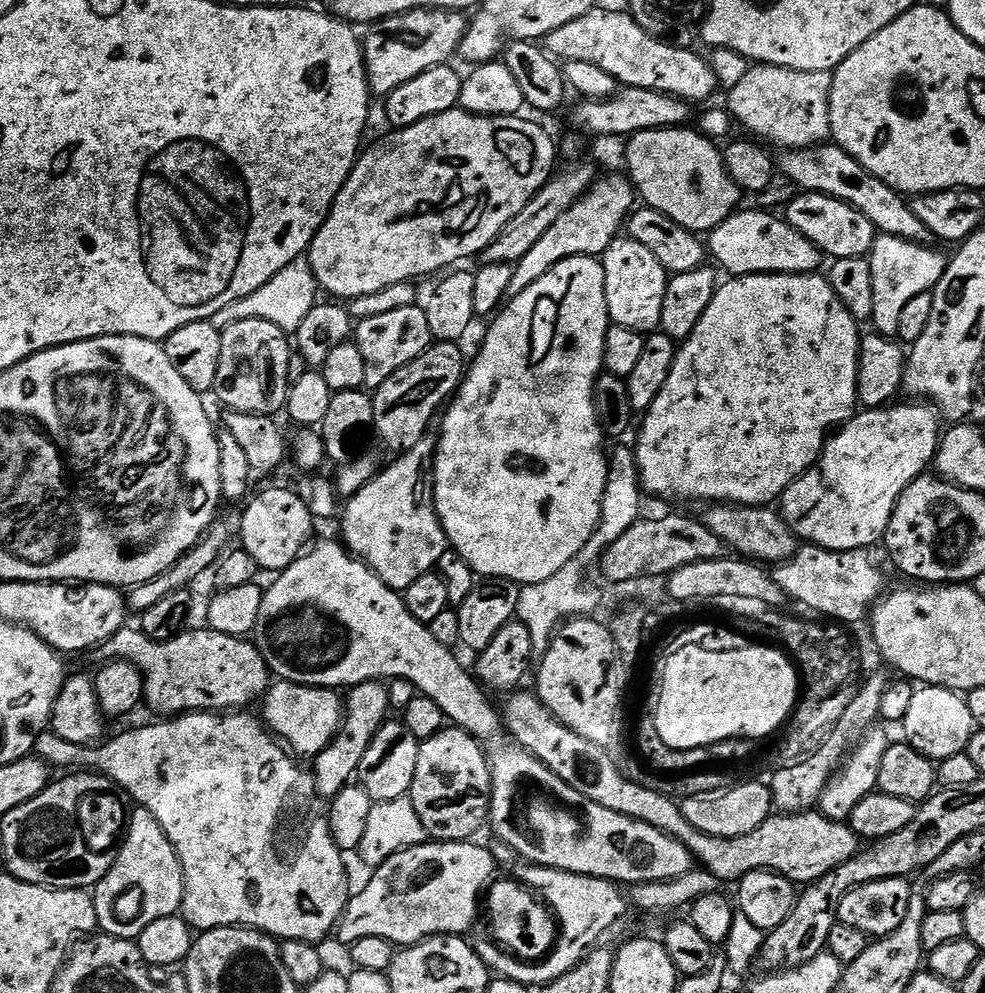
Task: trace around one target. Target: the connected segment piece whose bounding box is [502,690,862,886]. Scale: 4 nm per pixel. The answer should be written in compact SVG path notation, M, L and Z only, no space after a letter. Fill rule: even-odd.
M516 690L502 704L502 724L517 745L532 753L558 776L562 782L584 794L598 806L606 806L615 813L637 819L662 830L664 834L677 839L689 851L693 861L707 870L709 876L721 882L739 882L751 872L776 872L785 876L797 886L813 884L818 878L835 872L836 868L859 852L862 841L843 820L831 820L819 810L807 812L786 812L773 814L750 834L738 838L718 838L690 826L682 814L679 803L671 800L656 788L647 788L616 769L609 749L603 744L595 744L582 734L574 734L562 721L553 716L535 691Z

